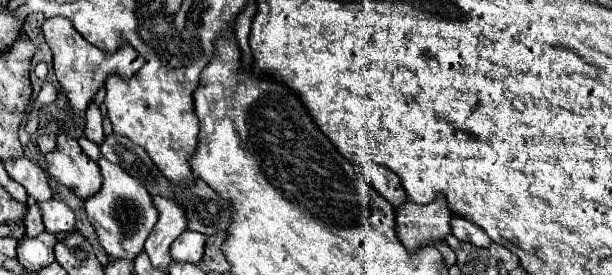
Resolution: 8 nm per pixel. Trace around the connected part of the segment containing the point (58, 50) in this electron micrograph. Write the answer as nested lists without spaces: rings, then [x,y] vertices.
[[[63,16],[47,18],[45,24],[43,24],[43,34],[45,34],[45,40],[47,40],[51,52],[53,52],[53,66],[55,66],[57,80],[63,86],[63,94],[69,98],[69,104],[71,104],[75,114],[81,114],[81,112],[87,110],[93,96],[105,84],[105,78],[109,74],[119,74],[121,78],[127,80],[135,74],[135,70],[139,70],[139,66],[143,62],[143,58],[139,58],[139,52],[133,46],[127,46],[127,44],[123,44],[119,48],[119,52],[99,50],[97,46],[89,44],[75,30],[75,26]]]

